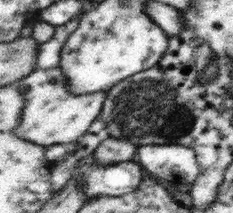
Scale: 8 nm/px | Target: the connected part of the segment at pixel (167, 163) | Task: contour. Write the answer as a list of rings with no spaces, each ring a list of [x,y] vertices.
[[[142,145],[136,152],[140,167],[154,179],[185,185],[201,174],[194,149],[185,145]]]

